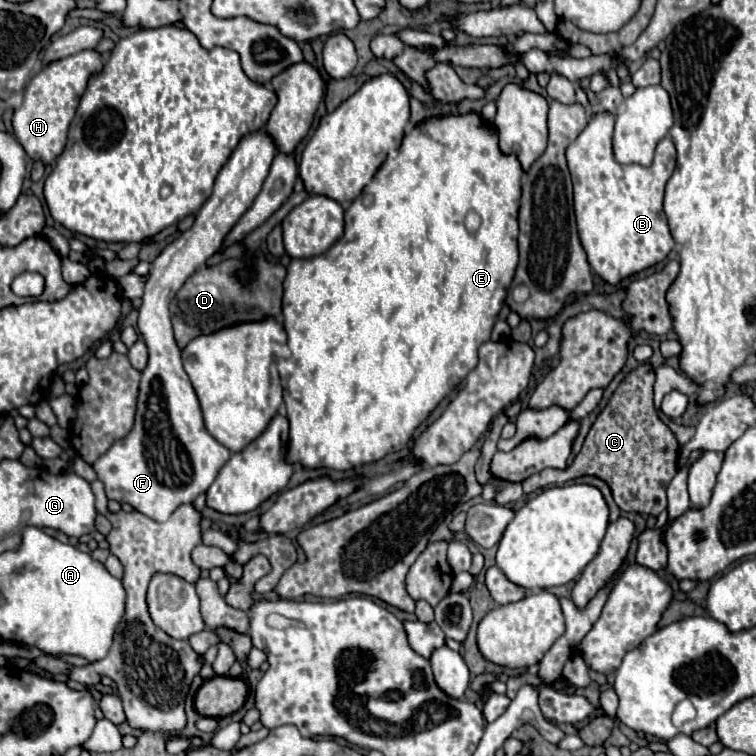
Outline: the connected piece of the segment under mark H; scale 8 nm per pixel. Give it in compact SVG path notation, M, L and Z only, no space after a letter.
M82 50L74 56L66 56L46 66L26 84L24 100L22 106L14 112L12 126L14 126L14 136L18 138L18 142L24 146L26 154L32 160L50 166L64 152L68 128L76 114L82 92L86 90L86 80L100 70L102 70L100 54L96 50Z

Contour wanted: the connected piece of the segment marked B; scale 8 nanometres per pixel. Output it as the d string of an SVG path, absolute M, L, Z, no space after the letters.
M612 114L592 116L592 120L580 132L580 136L566 148L566 160L574 184L574 214L576 214L580 242L584 246L584 252L588 254L588 262L592 270L604 282L616 286L620 280L662 262L674 248L674 238L668 232L666 216L662 210L662 198L664 198L664 186L672 176L676 164L676 148L670 138L664 138L662 142L658 142L656 156L650 168L644 168L640 164L622 166L612 156L612 130L614 130Z

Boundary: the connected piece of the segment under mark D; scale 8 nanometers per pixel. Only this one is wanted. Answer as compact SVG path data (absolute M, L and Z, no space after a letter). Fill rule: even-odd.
M256 252L254 258L256 258L256 278L250 282L248 288L244 288L240 280L234 278L234 270L238 270L244 264L242 260L224 260L216 266L202 266L184 282L184 286L176 292L174 300L170 302L170 318L180 348L184 348L192 338L200 334L210 334L238 322L262 320L268 316L276 320L282 318L286 268L282 264L270 264L262 252Z

